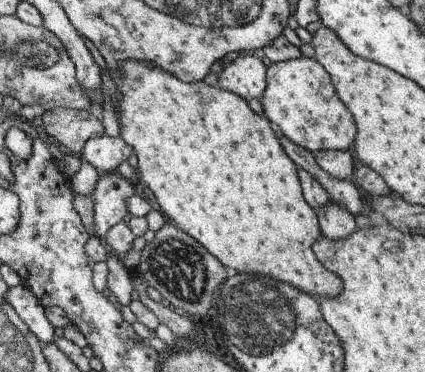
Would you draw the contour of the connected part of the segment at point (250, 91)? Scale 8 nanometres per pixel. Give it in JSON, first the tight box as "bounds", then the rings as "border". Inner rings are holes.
{"bounds":[218,54,266,101],"border":[[[253,54],[239,56],[219,75],[218,86],[246,101],[261,100],[266,87],[266,66]]]}

